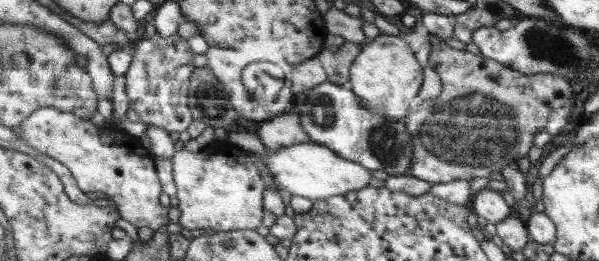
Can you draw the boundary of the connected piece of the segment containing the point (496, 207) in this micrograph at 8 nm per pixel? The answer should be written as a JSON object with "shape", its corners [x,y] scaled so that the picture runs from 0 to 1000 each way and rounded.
{"shape":[[[818,720],[793,739],[786,759],[790,816],[820,858],[840,851],[860,816],[860,801],[845,782],[838,747],[838,739],[826,736]]]}

